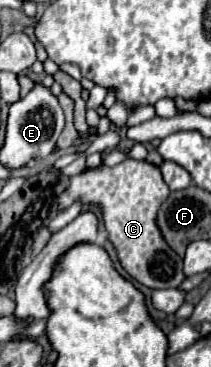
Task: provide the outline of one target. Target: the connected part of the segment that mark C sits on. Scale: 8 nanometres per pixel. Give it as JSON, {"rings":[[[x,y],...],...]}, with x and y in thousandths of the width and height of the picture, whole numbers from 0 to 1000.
{"rings":[[[597,433],[540,455],[474,450],[455,460],[408,460],[379,477],[341,482],[313,526],[284,531],[284,569],[341,559],[341,548],[389,542],[398,564],[474,559],[493,619],[531,668],[559,684],[578,728],[673,777],[711,787],[796,787],[853,782],[882,760],[863,738],[863,706],[787,668],[739,619],[739,580],[768,548],[796,537],[806,515],[777,499],[758,460],[701,439]]]}

